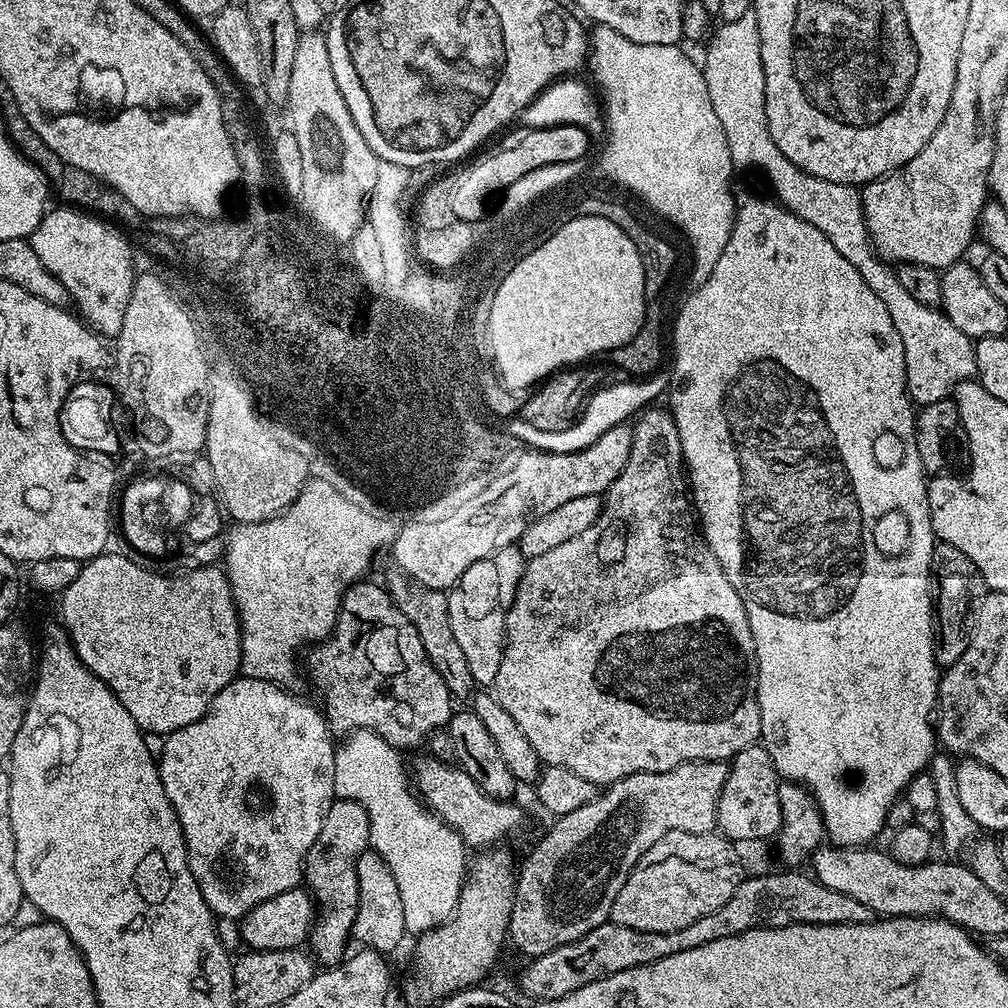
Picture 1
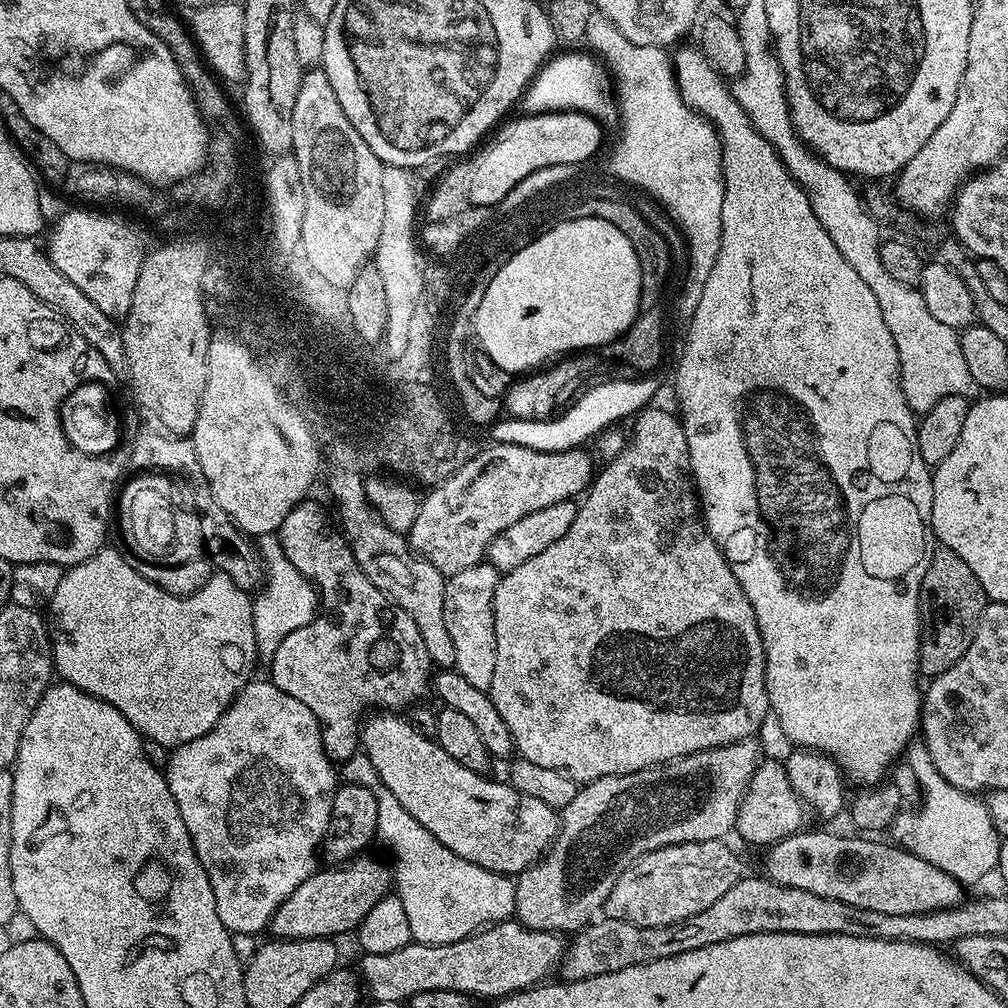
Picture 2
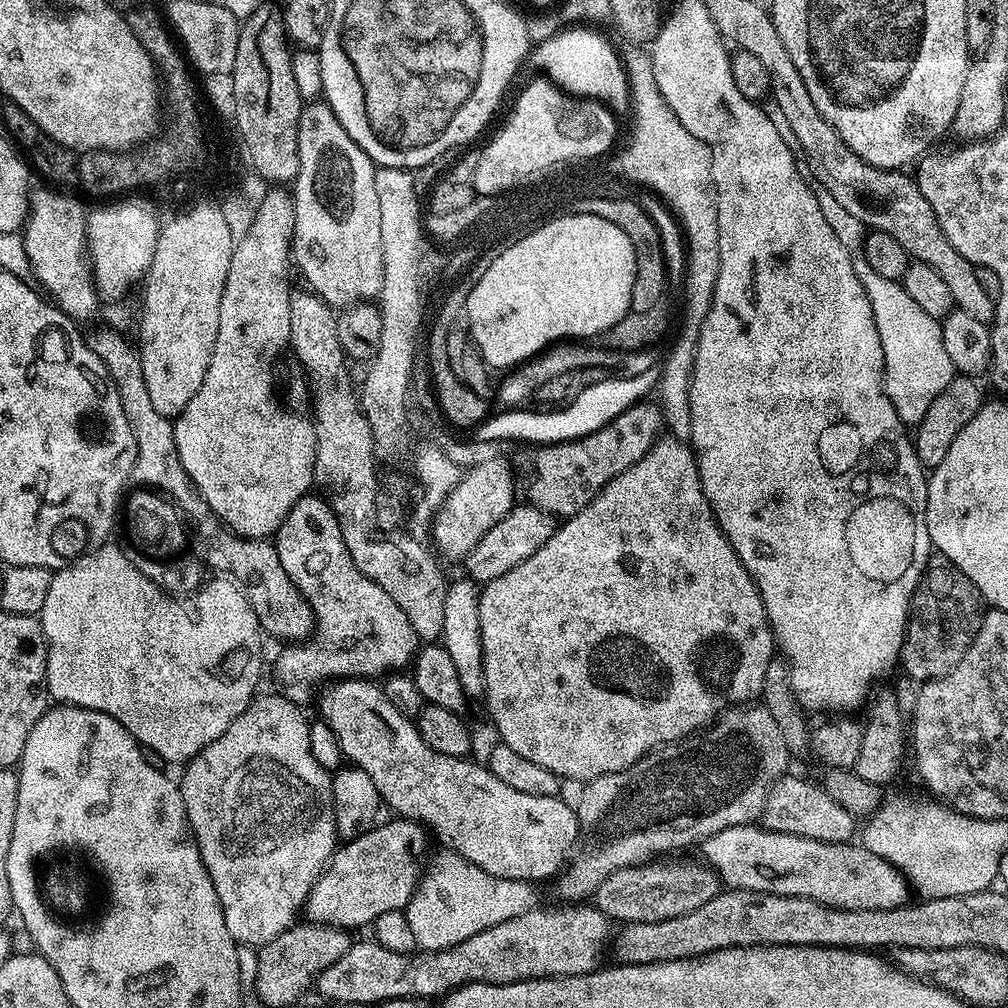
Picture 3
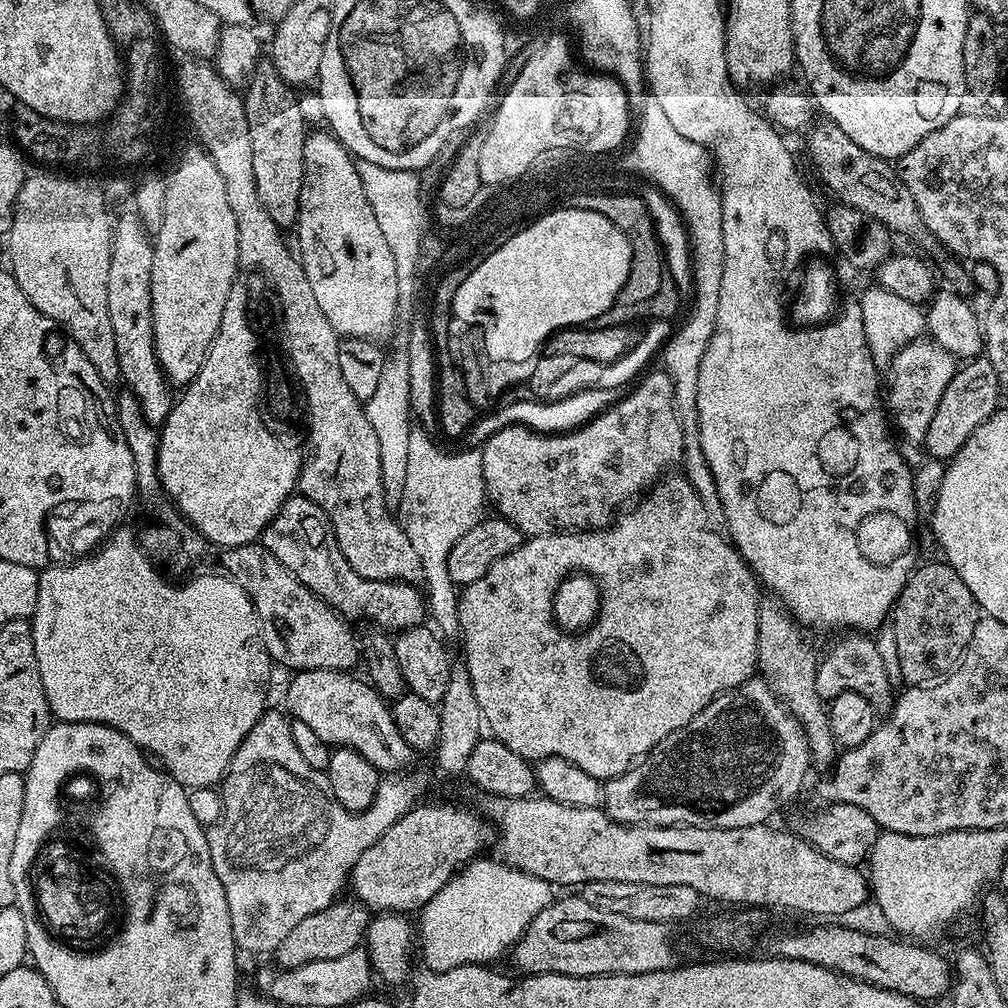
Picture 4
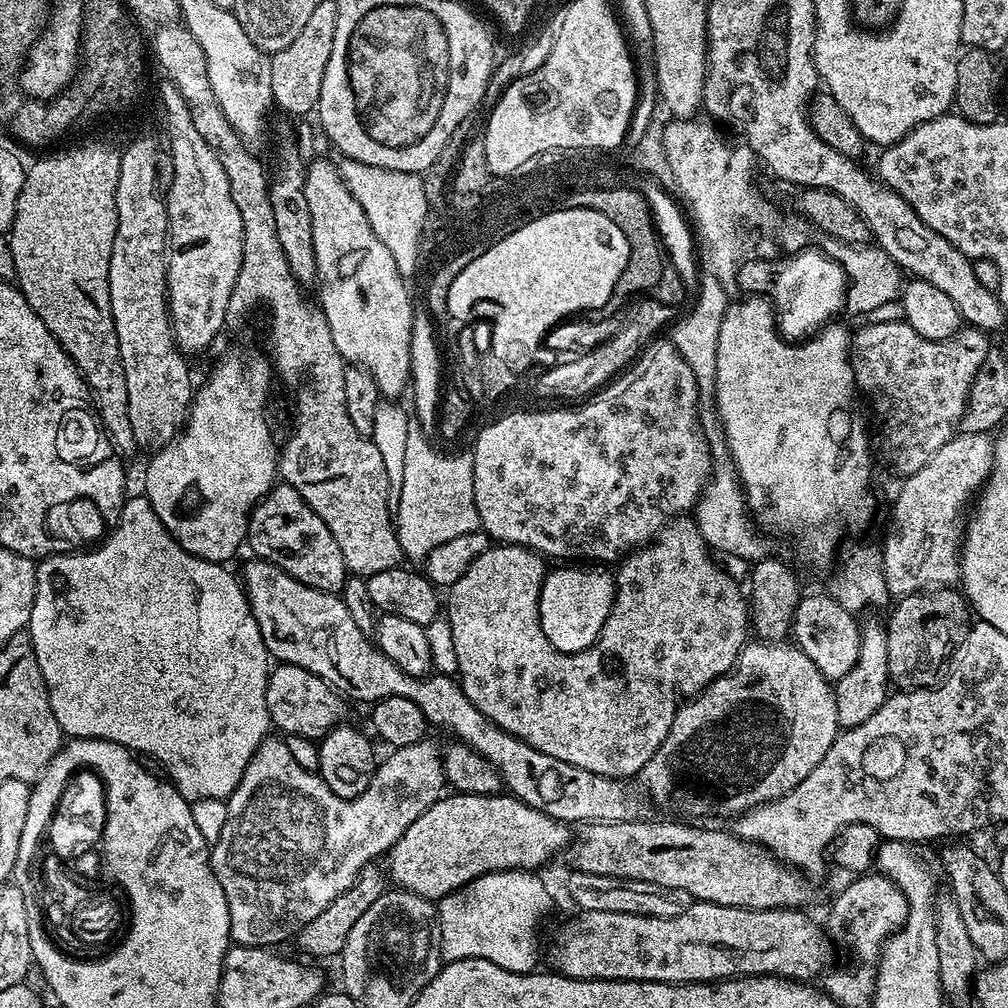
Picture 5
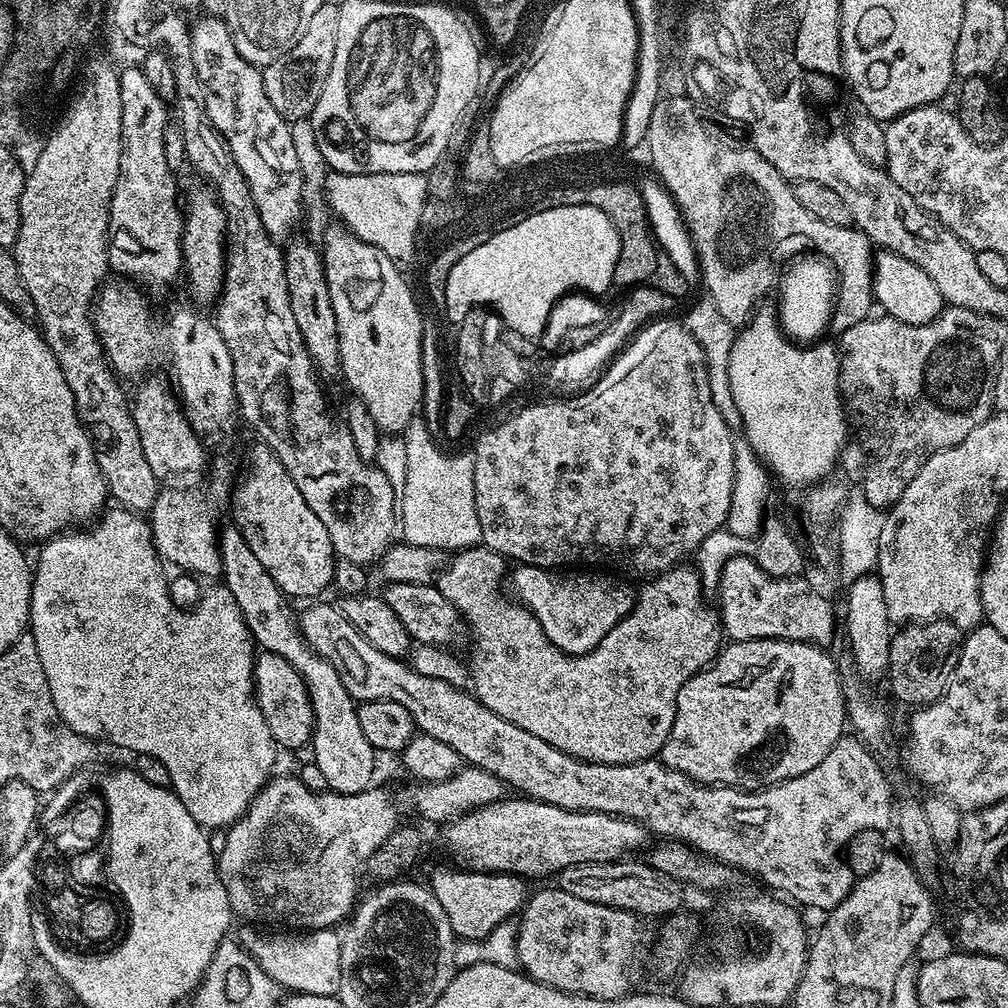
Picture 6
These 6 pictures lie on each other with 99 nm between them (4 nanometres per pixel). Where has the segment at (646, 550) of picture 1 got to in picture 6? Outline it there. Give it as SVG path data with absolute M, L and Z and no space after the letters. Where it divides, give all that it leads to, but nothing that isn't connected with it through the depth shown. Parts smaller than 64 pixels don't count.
M483 546L462 548L453 556L456 557L453 560L451 557L443 571L435 577L434 587L442 594L442 598L446 598L446 602L450 602L460 613L467 631L468 628L472 631L470 688L476 699L482 702L482 706L486 706L486 710L494 710L494 714L498 714L498 718L506 718L506 722L514 722L514 726L518 726L518 730L526 730L526 734L534 734L534 738L542 738L542 742L554 746L562 754L570 754L575 760L585 760L595 764L633 764L653 759L659 753L662 745L668 741L670 726L674 726L678 690L682 690L682 686L686 686L686 682L690 678L694 678L704 668L709 667L712 661L719 656L722 647L720 613L715 607L708 608L709 601L705 599L706 595L701 588L699 574L695 567L677 566L653 575L649 579L652 581L644 589L642 587L639 589L636 603L632 605L632 612L626 614L626 618L622 618L622 622L618 622L618 626L614 626L614 630L610 630L610 634L606 634L606 638L602 638L602 642L598 642L598 646L594 646L594 650L583 652L581 656L572 656L569 652L563 652L560 648L553 646L550 638L546 638L538 618L534 618L534 614L529 608L525 608L515 599L509 598L507 600L500 593L500 587L503 584L505 587L506 584L505 557L499 556L494 550Z

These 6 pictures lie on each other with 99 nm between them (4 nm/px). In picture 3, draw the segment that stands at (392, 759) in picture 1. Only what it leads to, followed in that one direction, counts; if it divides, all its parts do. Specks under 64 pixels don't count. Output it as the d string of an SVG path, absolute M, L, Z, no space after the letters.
M440 850L432 860L432 865L423 869L420 882L416 886L416 893L410 898L406 915L410 922L410 931L416 939L417 949L426 952L442 952L447 948L458 946L468 938L489 928L498 926L498 922L506 922L506 918L514 918L523 912L529 912L534 907L532 900L533 885L527 880L507 880L494 878L494 874L486 874L474 862L462 858L451 850Z

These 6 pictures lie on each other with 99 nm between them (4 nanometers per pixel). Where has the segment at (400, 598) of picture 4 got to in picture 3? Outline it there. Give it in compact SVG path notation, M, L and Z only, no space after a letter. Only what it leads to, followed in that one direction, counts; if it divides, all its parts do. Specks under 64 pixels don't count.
M323 495L303 496L290 510L290 514L286 514L282 526L276 531L274 543L282 570L286 570L290 582L294 582L304 600L312 607L314 617L312 635L303 642L292 642L281 647L284 649L276 660L276 680L280 683L279 691L286 699L297 706L304 706L312 696L312 688L319 689L325 682L345 678L380 678L385 675L384 668L404 670L413 663L418 641L414 626L410 626L410 618L402 614L402 606L398 606L398 602L394 602L394 598L390 598L382 586L366 578L366 574L354 566L354 558L350 558L350 550L346 550L338 518Z

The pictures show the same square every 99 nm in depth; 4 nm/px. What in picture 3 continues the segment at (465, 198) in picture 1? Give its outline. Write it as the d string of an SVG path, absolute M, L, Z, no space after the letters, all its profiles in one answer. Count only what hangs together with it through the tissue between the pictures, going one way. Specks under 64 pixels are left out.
M547 78L532 80L521 90L504 126L498 129L493 134L492 141L479 151L478 166L474 166L476 185L482 192L495 192L508 184L519 184L524 176L544 167L545 164L552 164L552 161L569 161L572 156L590 158L609 151L617 143L616 120L614 113L599 100L588 100L585 96L569 96Z

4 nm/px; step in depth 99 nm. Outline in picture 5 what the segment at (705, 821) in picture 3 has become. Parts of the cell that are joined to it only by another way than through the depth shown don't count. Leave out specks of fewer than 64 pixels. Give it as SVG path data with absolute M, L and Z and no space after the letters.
M749 642L744 645L743 650L736 658L735 668L727 676L719 676L704 691L697 692L695 696L685 699L681 703L674 722L670 726L670 734L666 734L662 746L658 746L654 758L650 758L650 762L646 762L639 779L644 780L644 788L648 791L649 798L658 807L672 807L674 811L684 815L681 817L728 816L727 818L735 818L742 812L749 812L750 809L757 808L760 804L777 800L779 796L786 794L794 786L798 786L798 782L802 782L802 778L806 778L806 774L810 774L810 770L814 770L814 766L818 766L818 762L822 762L822 758L826 758L826 750L830 750L830 746L836 741L840 731L838 706L833 685L818 670L818 666L814 666L814 662L810 662L810 658L806 658L806 654L801 648L791 646L786 642Z

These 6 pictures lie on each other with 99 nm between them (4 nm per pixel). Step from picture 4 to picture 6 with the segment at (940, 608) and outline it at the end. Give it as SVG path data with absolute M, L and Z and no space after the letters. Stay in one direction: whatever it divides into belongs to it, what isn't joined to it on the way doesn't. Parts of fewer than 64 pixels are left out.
M925 620L903 625L890 642L890 662L886 681L904 704L932 704L948 689L960 657L962 630L950 620Z

